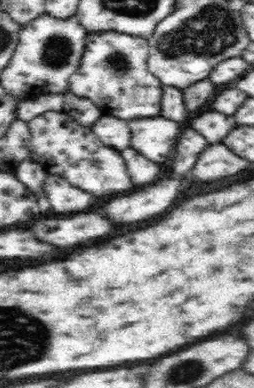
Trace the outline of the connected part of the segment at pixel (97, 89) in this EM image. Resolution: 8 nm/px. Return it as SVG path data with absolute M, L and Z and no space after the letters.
M117 31L89 32L80 67L71 75L68 91L94 102L100 108L102 116L108 114L130 121L140 117L162 115L160 105L162 105L165 86L149 70L148 49L150 49L148 39L142 39L142 37L132 37L132 35L120 34Z

